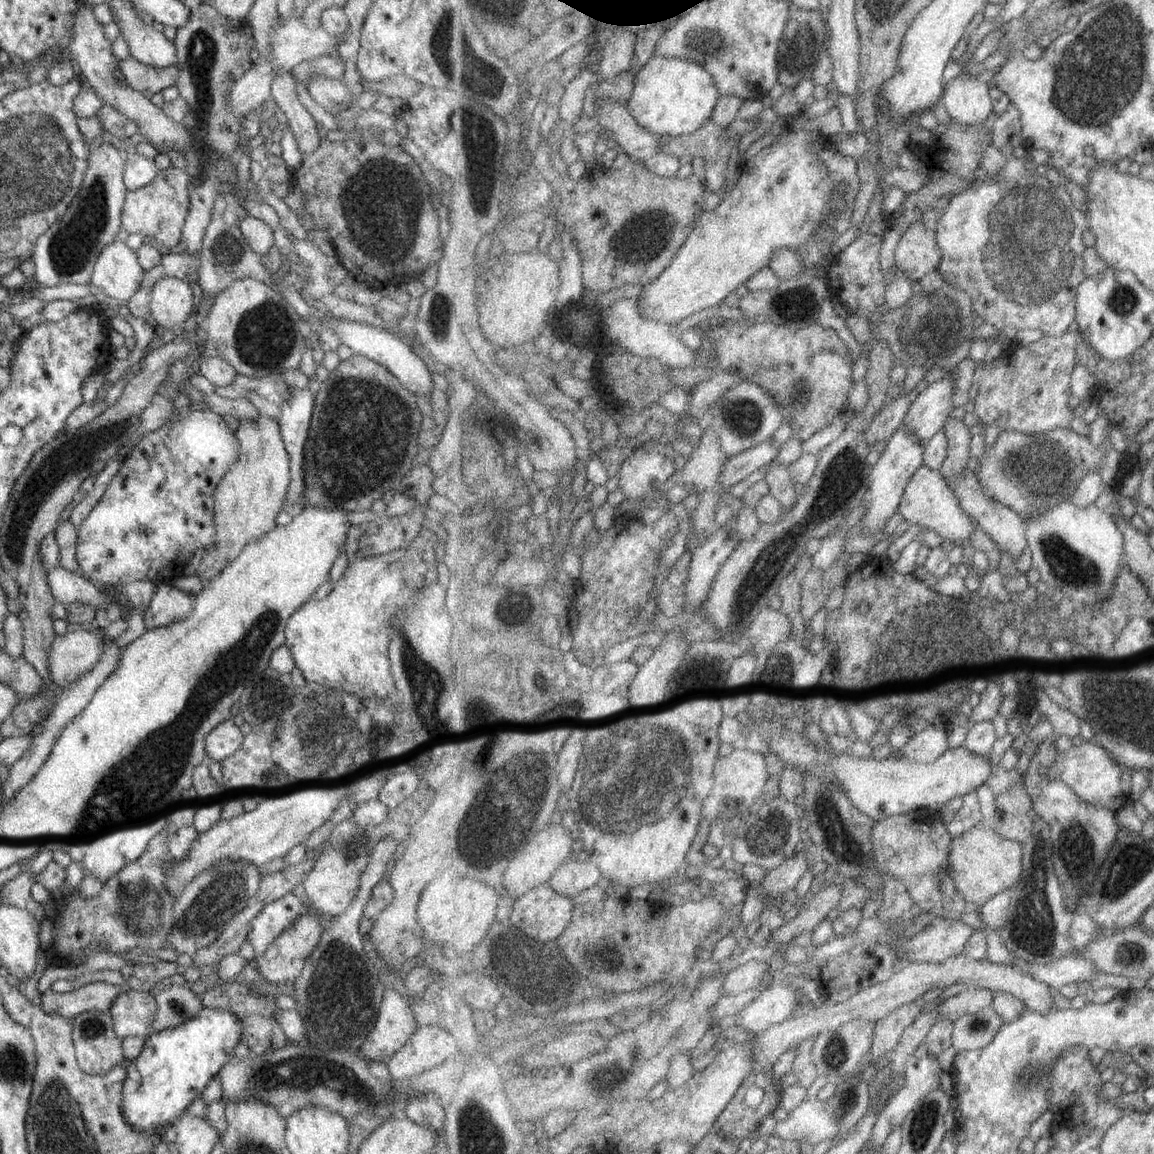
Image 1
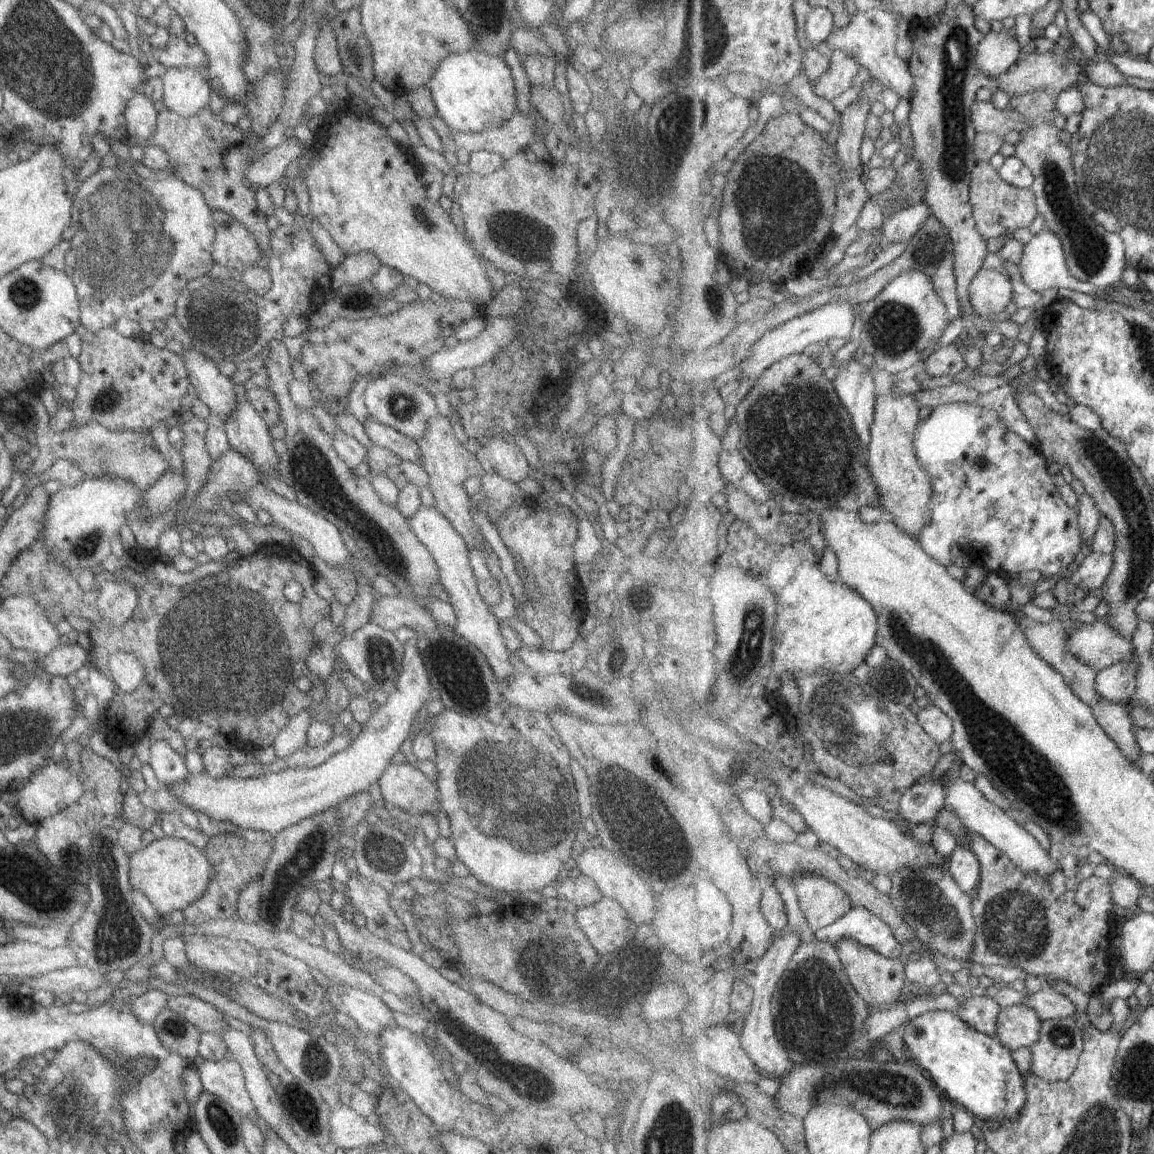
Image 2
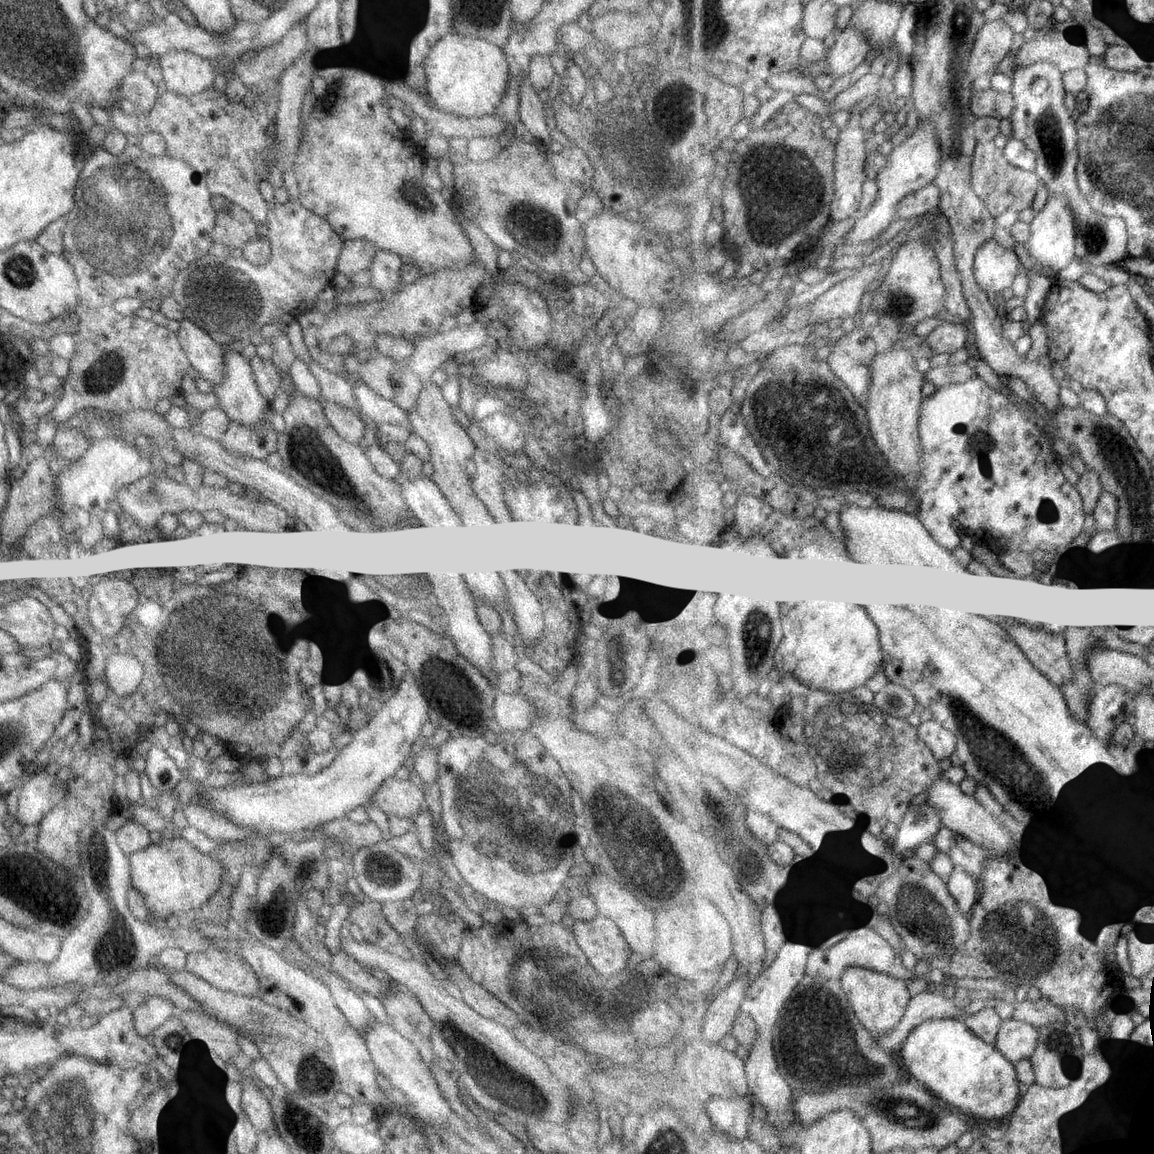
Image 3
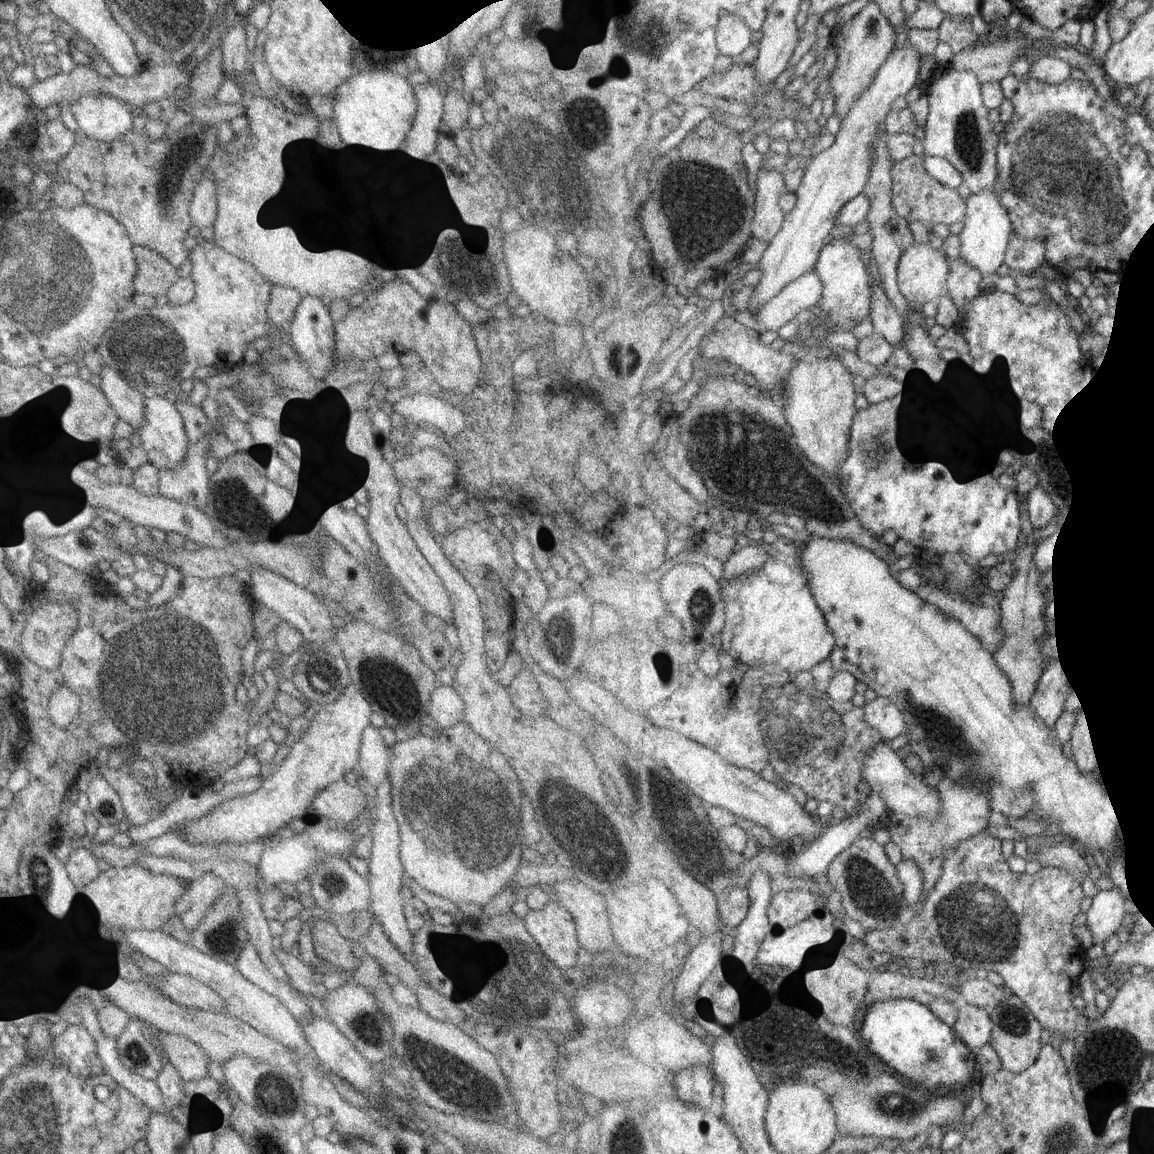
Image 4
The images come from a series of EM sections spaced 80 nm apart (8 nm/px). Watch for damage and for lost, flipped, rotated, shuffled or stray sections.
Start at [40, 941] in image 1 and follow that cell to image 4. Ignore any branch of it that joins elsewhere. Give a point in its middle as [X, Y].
[1105, 917]

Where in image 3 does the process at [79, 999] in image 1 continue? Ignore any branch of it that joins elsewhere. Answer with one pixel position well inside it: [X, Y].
[1042, 1013]

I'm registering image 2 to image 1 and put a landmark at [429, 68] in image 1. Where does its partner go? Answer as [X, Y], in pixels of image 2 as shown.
[724, 66]

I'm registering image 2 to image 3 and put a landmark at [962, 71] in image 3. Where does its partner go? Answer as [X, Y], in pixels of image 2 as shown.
[961, 88]

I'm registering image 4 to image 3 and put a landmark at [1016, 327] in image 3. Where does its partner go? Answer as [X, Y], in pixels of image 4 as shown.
[942, 341]

